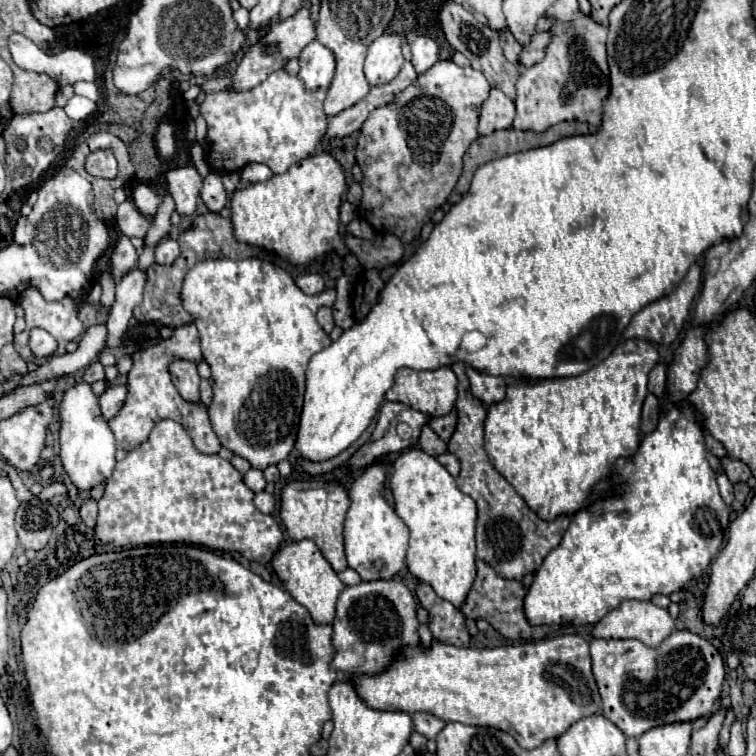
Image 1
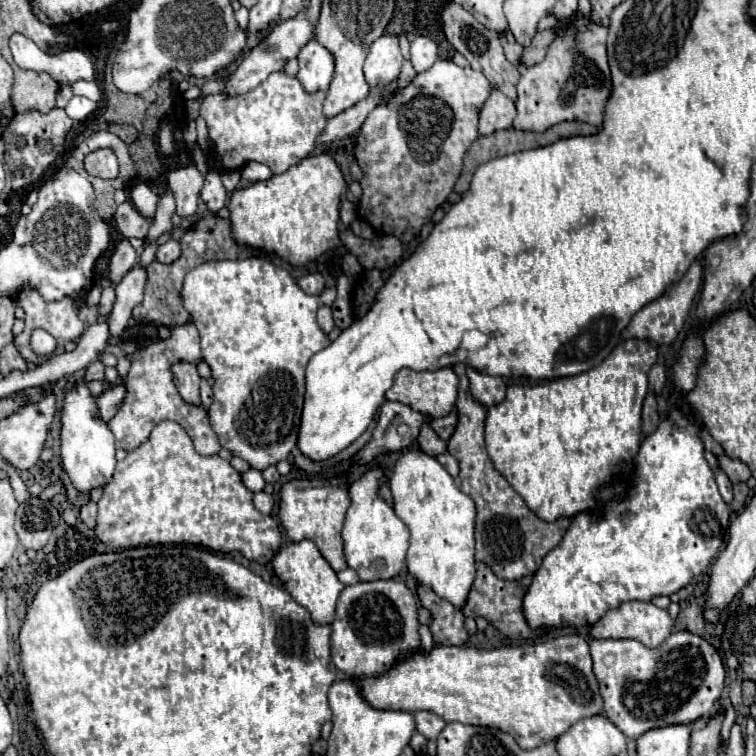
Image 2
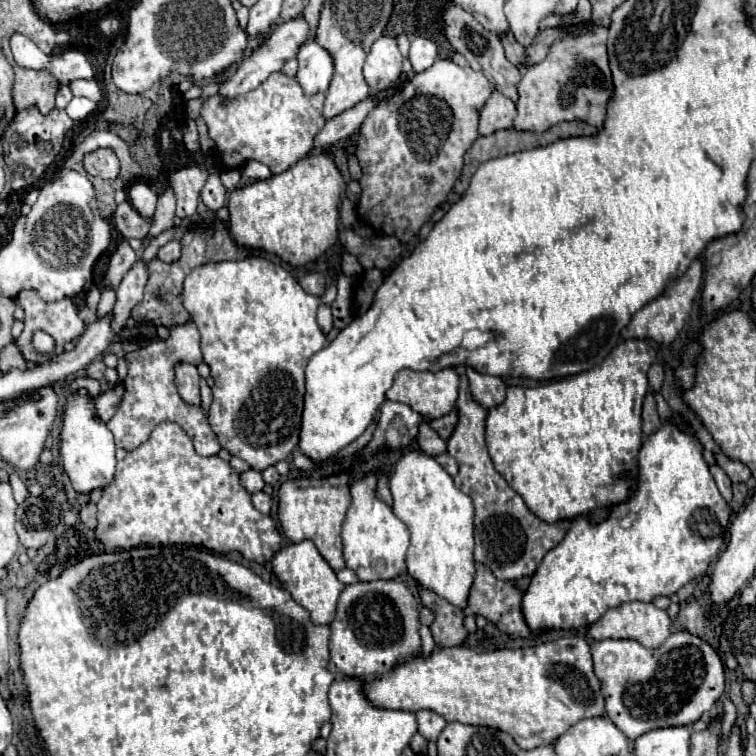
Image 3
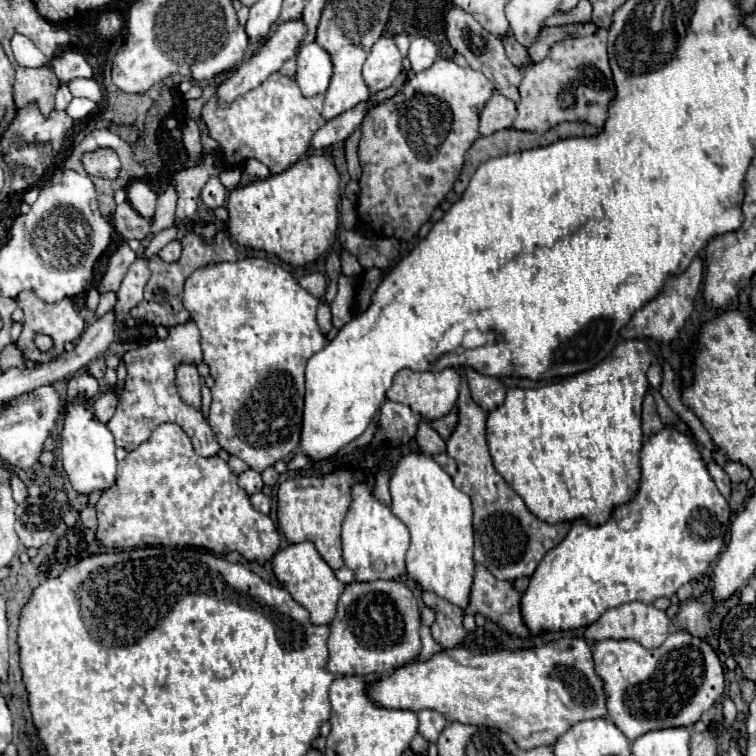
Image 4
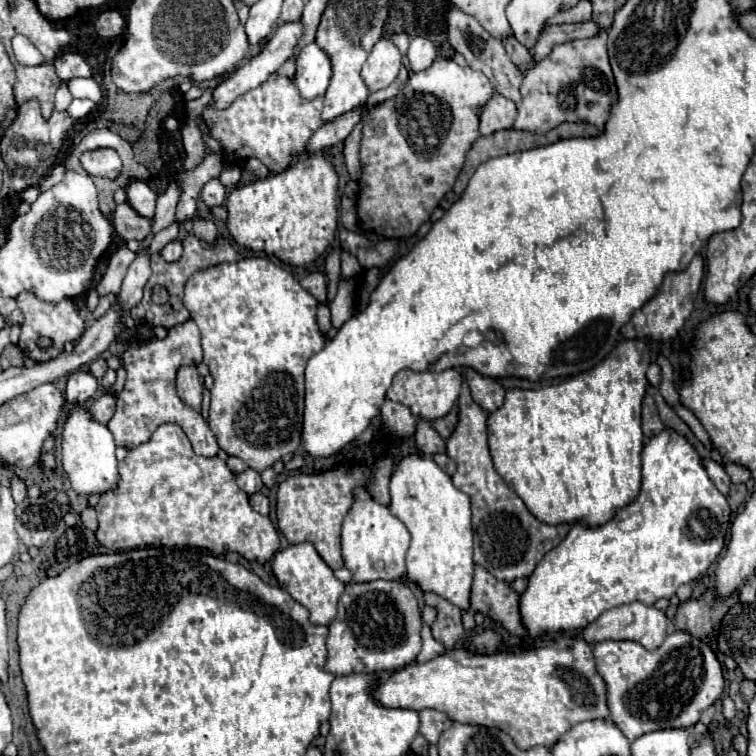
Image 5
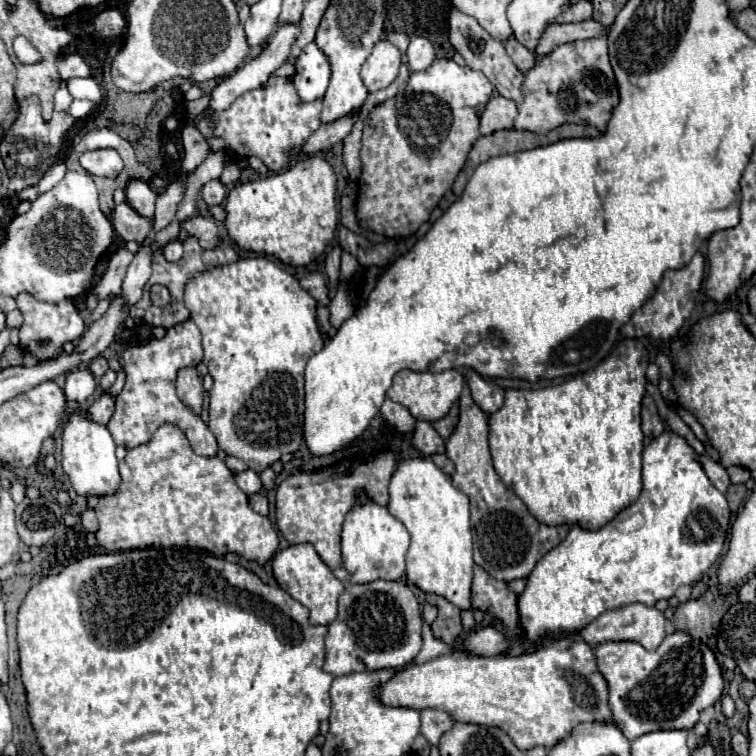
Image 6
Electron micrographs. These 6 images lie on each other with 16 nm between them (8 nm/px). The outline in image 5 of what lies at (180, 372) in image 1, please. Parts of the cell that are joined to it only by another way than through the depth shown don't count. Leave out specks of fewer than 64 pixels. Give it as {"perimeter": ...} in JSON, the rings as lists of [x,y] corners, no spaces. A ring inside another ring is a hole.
{"perimeter":[[[196,366],[178,368],[176,388],[178,388],[178,396],[182,398],[184,404],[200,410],[200,404],[202,404],[202,382],[200,382]]]}

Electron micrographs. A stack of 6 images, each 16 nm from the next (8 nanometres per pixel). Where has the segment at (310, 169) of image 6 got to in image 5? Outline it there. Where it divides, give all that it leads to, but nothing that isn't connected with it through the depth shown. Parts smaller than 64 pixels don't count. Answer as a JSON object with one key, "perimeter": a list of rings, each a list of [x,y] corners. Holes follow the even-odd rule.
{"perimeter":[[[306,154],[280,174],[236,186],[226,200],[228,234],[236,244],[266,252],[290,266],[304,266],[322,256],[336,240],[338,174],[330,160]]]}

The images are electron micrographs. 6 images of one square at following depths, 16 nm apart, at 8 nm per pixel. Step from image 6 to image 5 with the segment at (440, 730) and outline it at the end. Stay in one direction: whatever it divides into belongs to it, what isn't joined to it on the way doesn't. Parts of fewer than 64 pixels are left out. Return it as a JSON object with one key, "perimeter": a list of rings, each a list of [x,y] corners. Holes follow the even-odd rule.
{"perimeter":[[[420,710],[420,734],[436,744],[440,734],[450,726],[452,722],[446,718],[446,714],[438,712],[438,710]]]}

